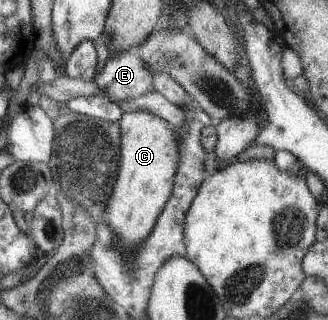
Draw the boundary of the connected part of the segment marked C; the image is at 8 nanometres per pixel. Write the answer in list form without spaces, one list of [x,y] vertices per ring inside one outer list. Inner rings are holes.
[[[146,111],[123,113],[118,121],[118,130],[118,168],[112,192],[102,213],[102,223],[107,224],[118,243],[120,256],[126,261],[128,268],[133,269],[136,249],[150,234],[171,195],[178,166],[178,147],[173,128],[160,117]]]

